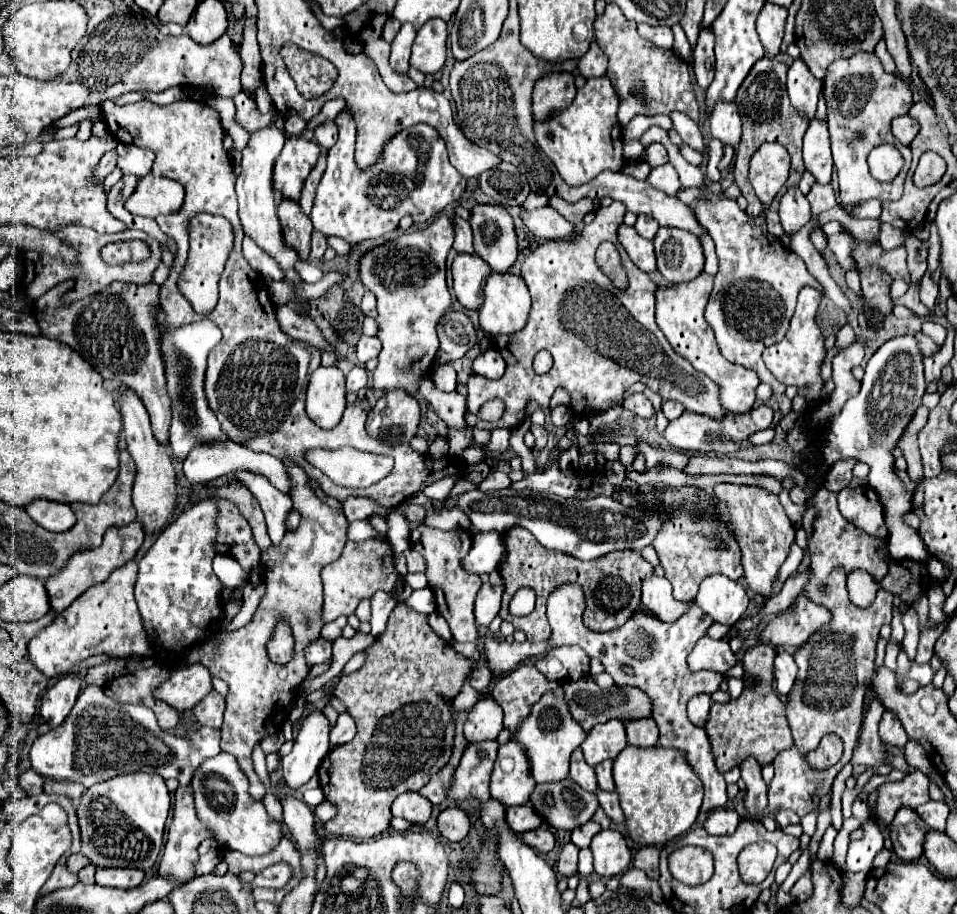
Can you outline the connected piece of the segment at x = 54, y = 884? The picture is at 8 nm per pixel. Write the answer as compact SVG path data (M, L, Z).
M60 859L60 861L58 861L58 865L54 867L50 879L48 879L48 881L44 883L44 887L42 887L42 895L40 895L40 897L48 895L48 893L52 893L52 891L56 891L56 889L62 889L62 887L72 887L72 885L78 881L76 875L72 875L72 873L66 871L64 861L66 861L66 859Z

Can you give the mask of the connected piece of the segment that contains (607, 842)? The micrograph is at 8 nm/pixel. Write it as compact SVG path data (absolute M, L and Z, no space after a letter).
M616 829L600 831L590 845L594 853L594 873L608 879L622 875L632 861L632 851L626 845L626 839Z

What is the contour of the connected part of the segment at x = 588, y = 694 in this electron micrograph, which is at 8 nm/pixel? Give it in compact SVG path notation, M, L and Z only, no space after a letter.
M582 677L578 681L570 681L564 685L564 691L566 691L566 699L568 699L568 705L570 705L570 711L572 715L580 721L580 725L590 731L596 723L606 723L608 719L622 719L622 721L628 721L628 719L638 719L638 717L650 717L652 715L652 699L638 687L620 687L620 685L614 685L610 689L602 689L594 677Z

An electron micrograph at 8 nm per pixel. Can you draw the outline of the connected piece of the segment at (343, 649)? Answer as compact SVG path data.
M359 632L350 639L346 639L343 636L336 639L332 643L333 661L330 669L326 673L323 673L308 682L304 682L301 688L301 694L306 696L338 676L354 654L367 649L374 641L375 638L371 634L363 635Z

